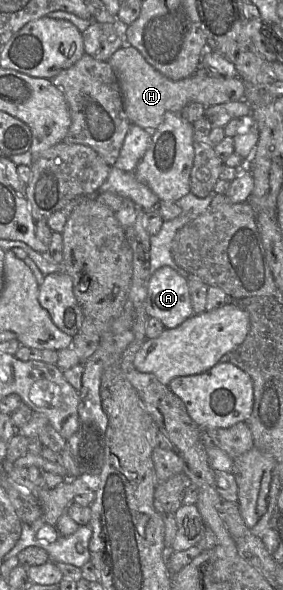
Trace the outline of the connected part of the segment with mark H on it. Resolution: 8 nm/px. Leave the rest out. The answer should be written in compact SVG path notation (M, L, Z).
M128 44L116 50L108 62L119 80L129 121L151 132L160 126L166 112L179 113L189 103L198 102L208 107L245 99L245 84L239 77L214 76L201 67L192 76L174 81L151 66L135 47Z

